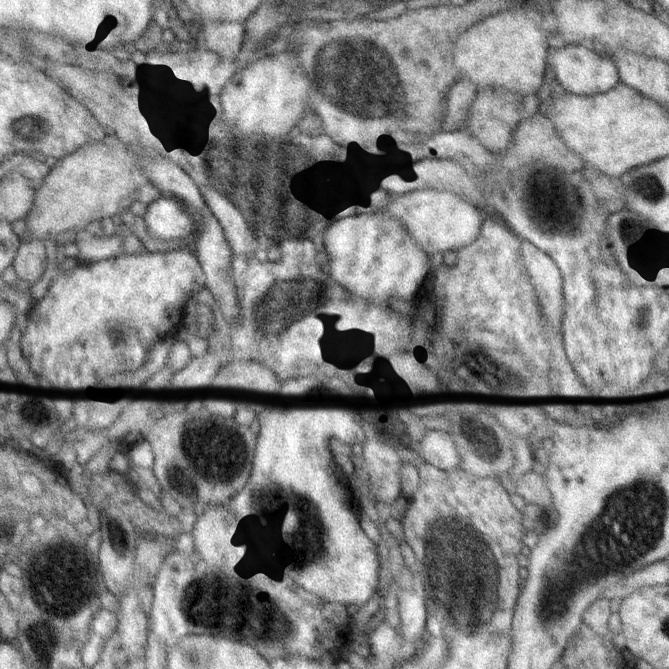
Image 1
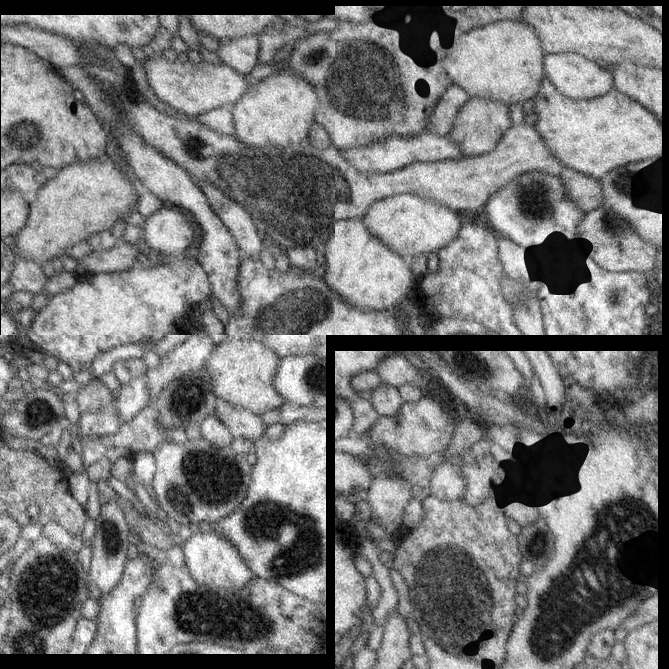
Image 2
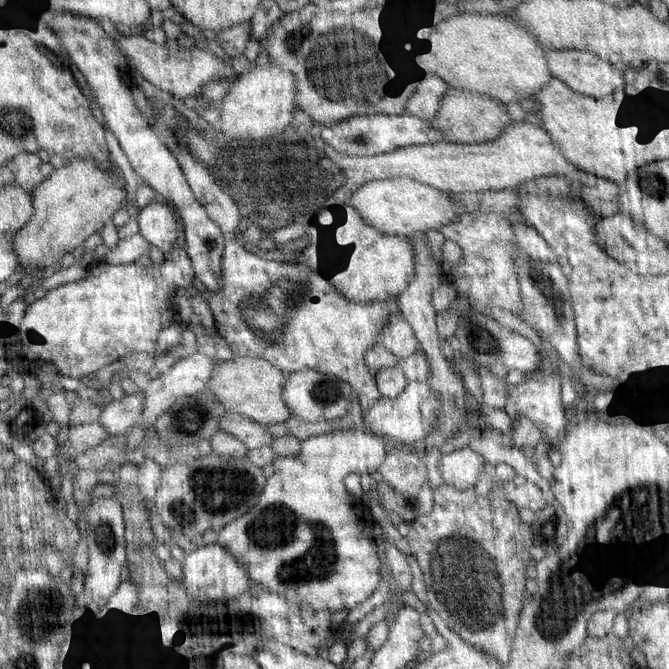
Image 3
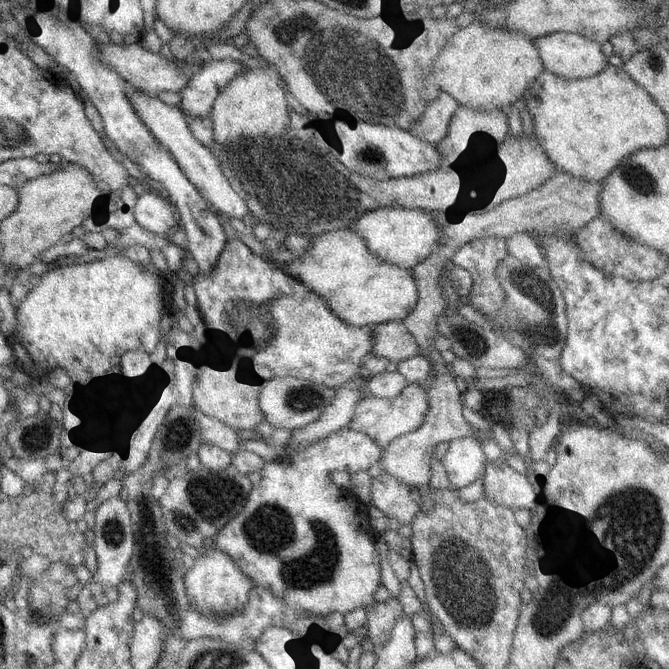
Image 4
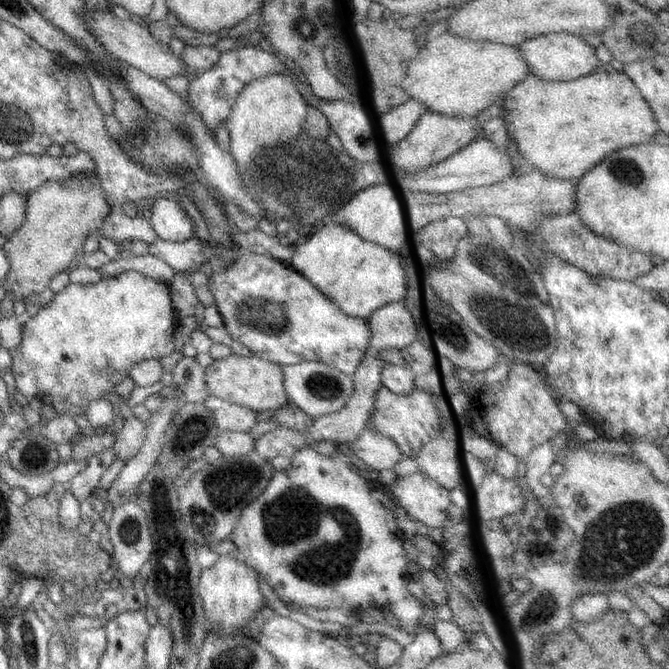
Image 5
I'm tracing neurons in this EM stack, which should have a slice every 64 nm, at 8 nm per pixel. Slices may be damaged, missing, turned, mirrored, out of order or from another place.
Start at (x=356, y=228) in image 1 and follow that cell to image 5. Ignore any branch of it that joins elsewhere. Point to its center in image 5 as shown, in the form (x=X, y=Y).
(x=356, y=278)

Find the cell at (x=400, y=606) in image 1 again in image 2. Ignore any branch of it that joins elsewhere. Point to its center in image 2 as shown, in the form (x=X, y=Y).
(x=393, y=652)

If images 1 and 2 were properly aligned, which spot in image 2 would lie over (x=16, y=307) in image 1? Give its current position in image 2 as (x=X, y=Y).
(x=20, y=314)

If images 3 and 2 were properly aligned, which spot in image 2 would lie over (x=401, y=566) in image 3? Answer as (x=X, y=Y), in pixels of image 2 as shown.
(x=388, y=587)

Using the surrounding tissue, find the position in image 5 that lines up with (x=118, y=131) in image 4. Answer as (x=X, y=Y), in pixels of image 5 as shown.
(x=129, y=123)

